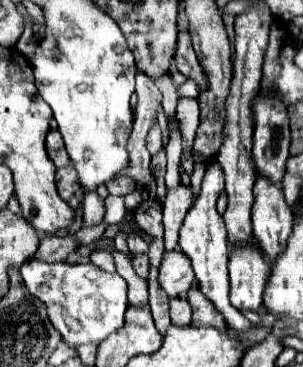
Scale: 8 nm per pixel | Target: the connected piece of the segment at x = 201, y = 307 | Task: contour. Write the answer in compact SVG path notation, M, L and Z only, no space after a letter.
M199 289L189 291L187 293L187 301L193 307L193 321L191 321L191 325L217 327L217 331L221 331L221 333L227 331L223 315L213 307L213 303L209 303L209 299L205 299L205 295Z

